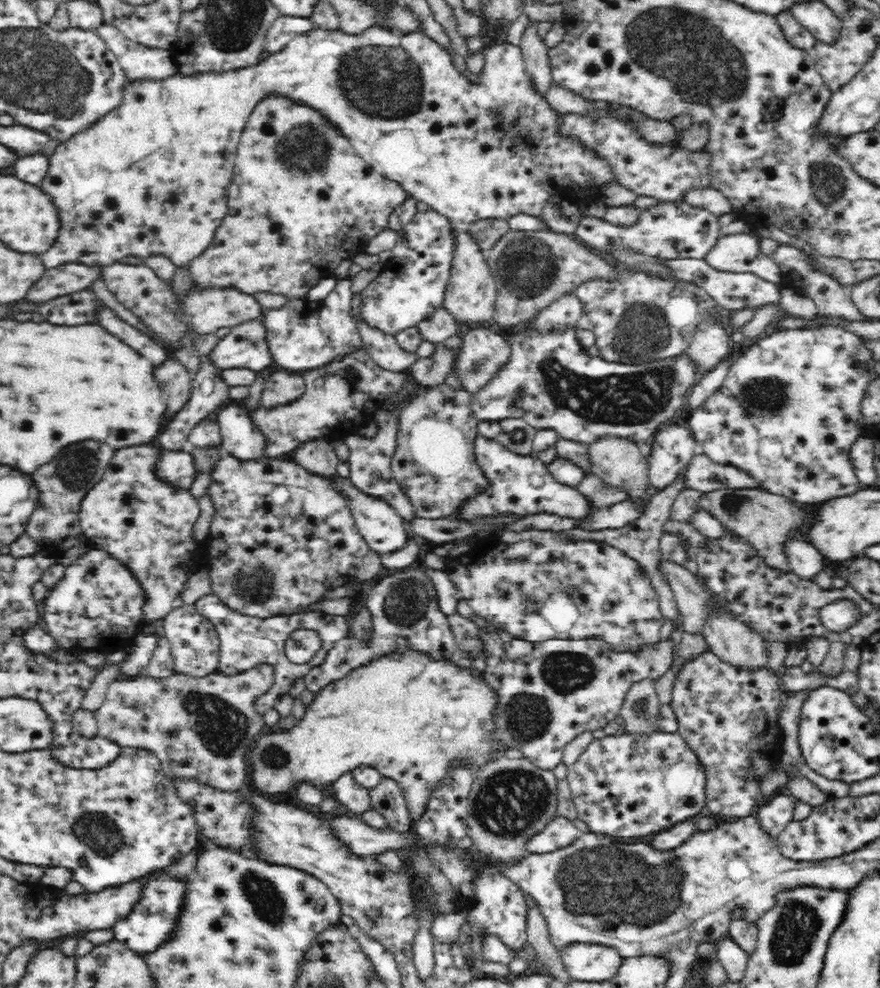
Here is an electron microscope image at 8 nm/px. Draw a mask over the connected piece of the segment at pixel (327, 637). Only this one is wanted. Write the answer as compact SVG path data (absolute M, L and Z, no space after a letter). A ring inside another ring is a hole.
M214 593L202 595L193 607L198 614L207 618L215 627L219 639L219 661L217 672L226 676L238 675L254 668L257 664L268 663L274 667L274 682L272 686L253 702L254 710L264 715L274 708L277 698L289 694L292 684L297 678L303 676L313 667L322 664L326 652L334 648L338 640L348 637L349 627L344 615L330 615L320 612L305 612L293 615L272 616L269 619L259 619L253 616L238 614L228 608ZM299 629L315 631L322 642L318 652L312 660L304 664L290 661L285 653L285 643L292 632Z

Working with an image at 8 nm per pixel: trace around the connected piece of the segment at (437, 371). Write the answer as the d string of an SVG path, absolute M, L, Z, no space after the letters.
M436 345L436 352L430 358L419 357L410 370L410 375L422 386L440 384L452 372L455 351Z

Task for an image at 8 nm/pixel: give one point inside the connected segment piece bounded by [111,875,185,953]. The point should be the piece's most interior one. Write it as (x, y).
(154, 915)

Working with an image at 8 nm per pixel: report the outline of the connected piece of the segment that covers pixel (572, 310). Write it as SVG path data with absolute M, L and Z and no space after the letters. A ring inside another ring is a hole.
M576 291L558 298L543 308L531 324L538 329L562 328L563 325L576 327L575 322L581 315L581 299Z

